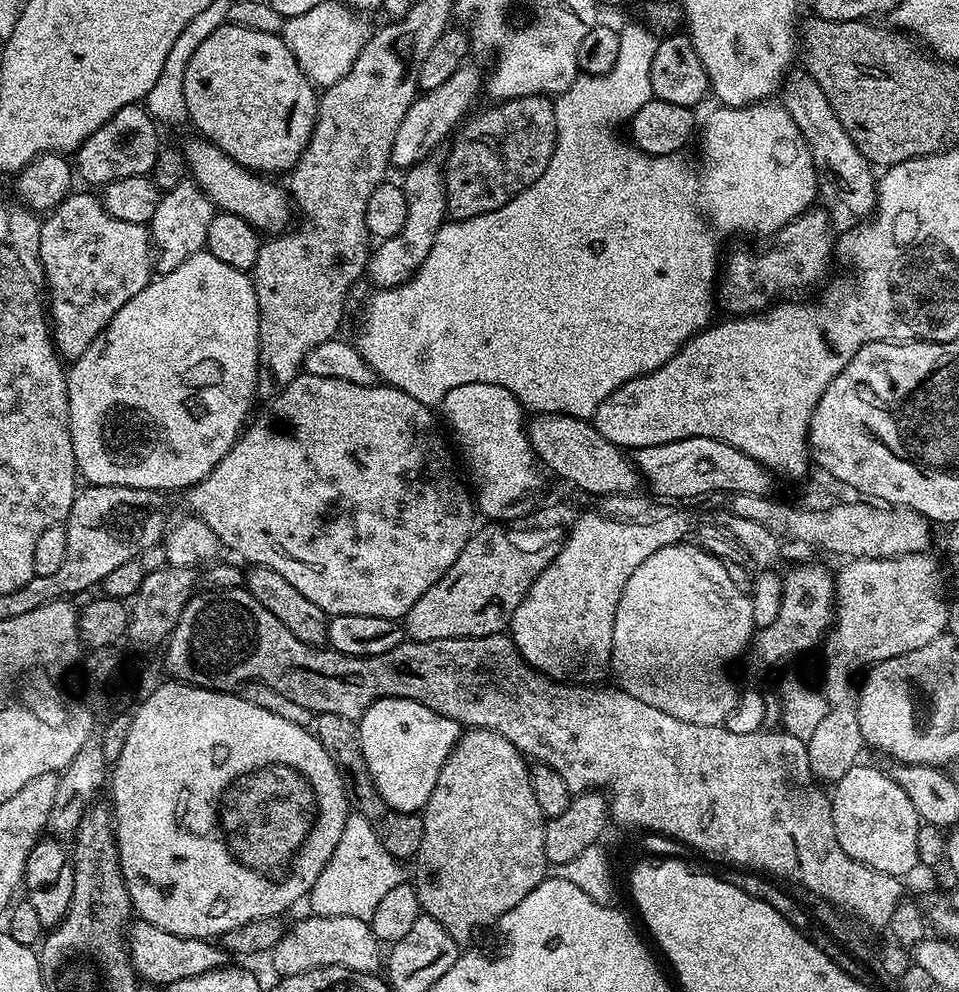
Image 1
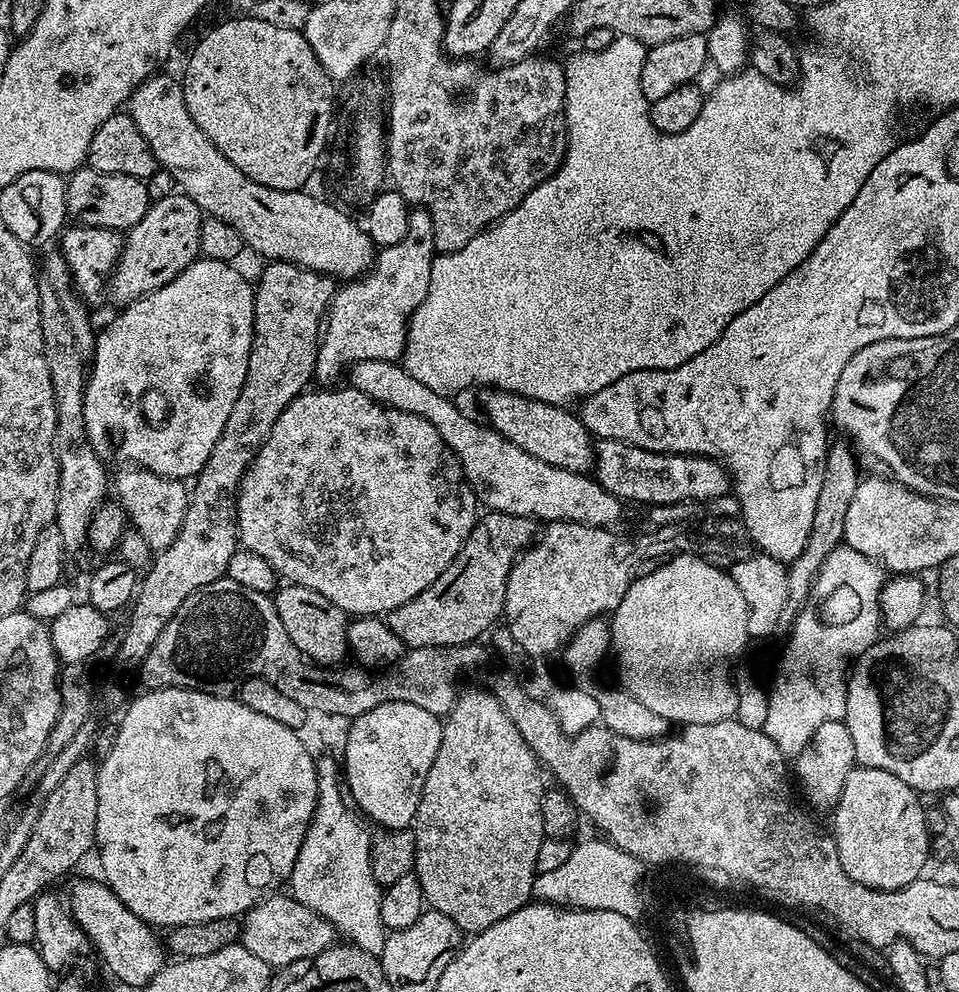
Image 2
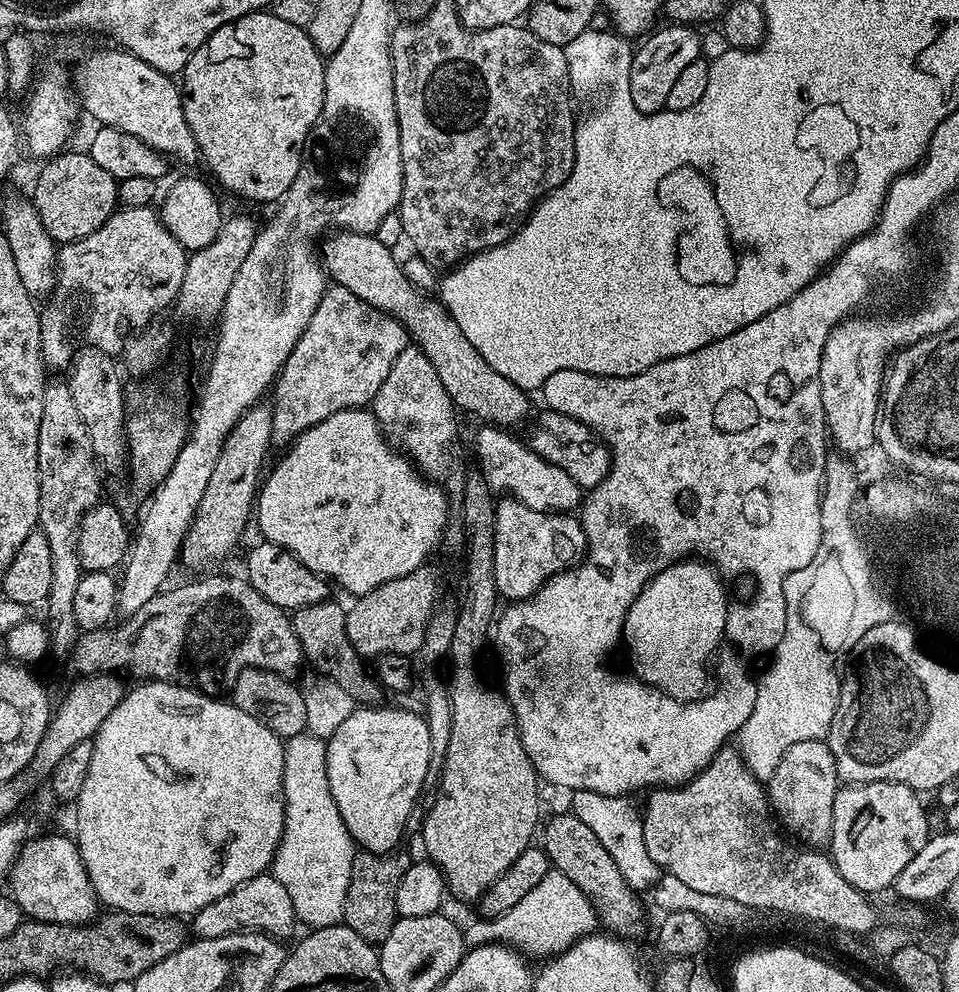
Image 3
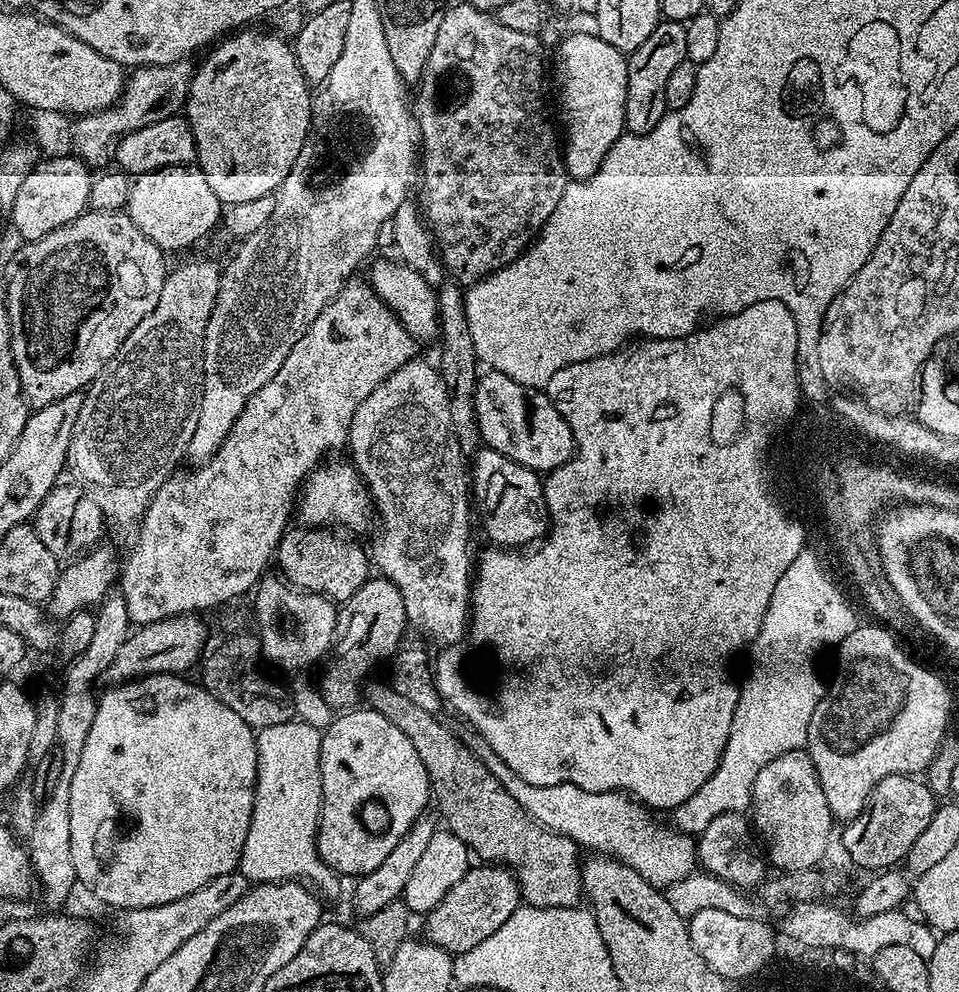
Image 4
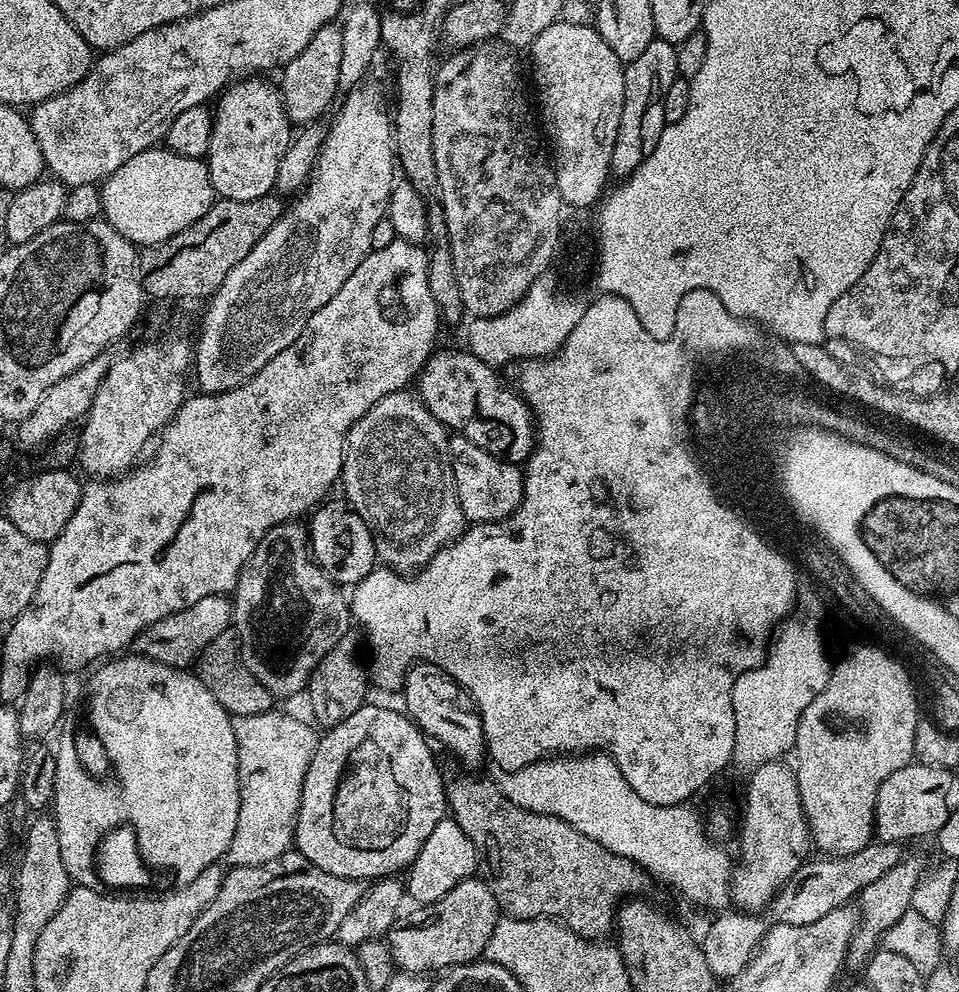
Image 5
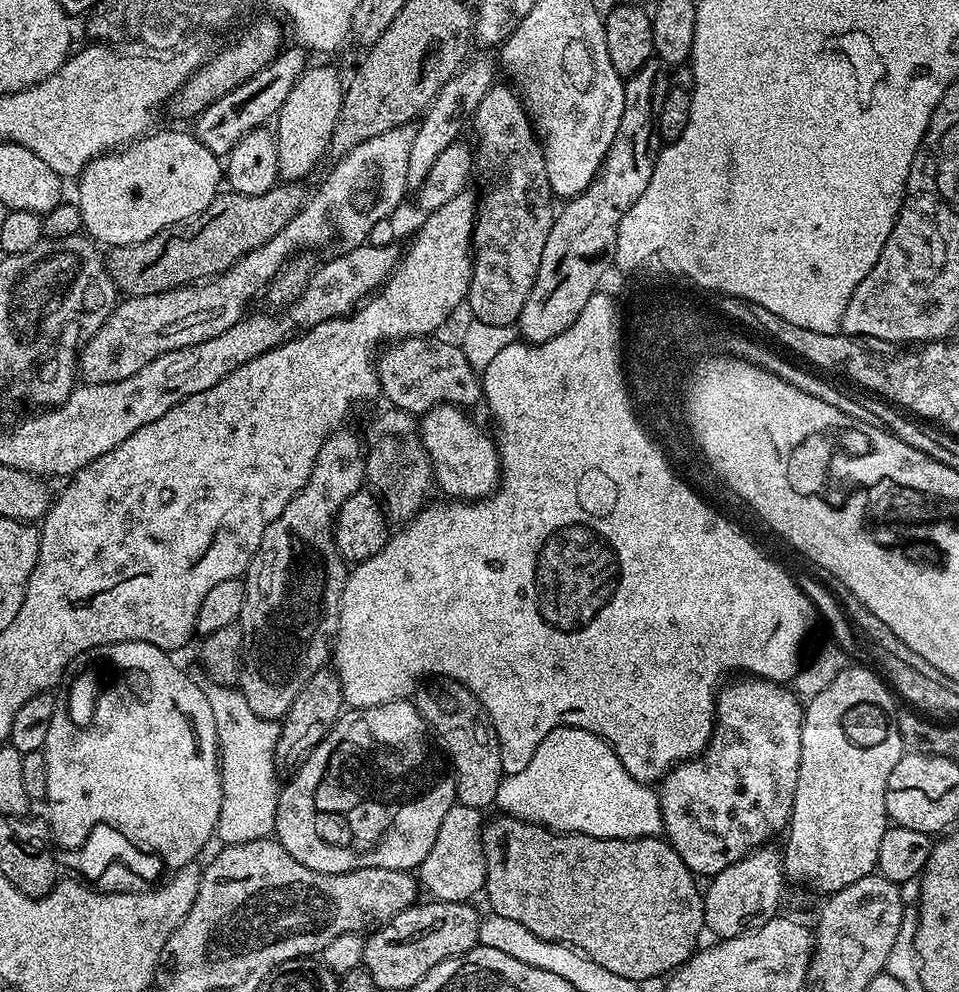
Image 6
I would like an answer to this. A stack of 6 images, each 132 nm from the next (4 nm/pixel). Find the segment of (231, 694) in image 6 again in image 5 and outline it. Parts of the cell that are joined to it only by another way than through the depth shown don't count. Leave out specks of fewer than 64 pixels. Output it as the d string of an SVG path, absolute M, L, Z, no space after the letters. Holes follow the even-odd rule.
M279 710L233 719L232 729L238 746L240 805L236 833L226 853L231 867L258 866L293 847L302 782L318 743L317 733L312 733L313 725L308 724Z

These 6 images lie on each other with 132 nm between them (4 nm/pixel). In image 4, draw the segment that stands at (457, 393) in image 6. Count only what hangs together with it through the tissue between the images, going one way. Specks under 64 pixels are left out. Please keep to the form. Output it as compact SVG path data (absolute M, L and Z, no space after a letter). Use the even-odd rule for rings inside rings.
M501 372L485 373L476 382L474 414L478 418L480 439L487 447L537 474L553 472L572 459L576 451L574 434L562 414L558 414L547 391L525 388Z

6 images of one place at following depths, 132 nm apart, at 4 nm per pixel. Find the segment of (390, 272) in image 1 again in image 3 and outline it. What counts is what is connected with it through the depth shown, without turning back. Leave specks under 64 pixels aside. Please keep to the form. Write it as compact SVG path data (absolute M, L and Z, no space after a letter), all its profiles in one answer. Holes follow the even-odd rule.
M333 283L325 287L302 338L298 338L290 358L274 381L276 397L270 400L273 441L277 445L287 446L310 426L318 426L318 422L330 418L330 414L338 414L338 410L371 405L382 382L386 382L386 374L390 374L394 362L398 362L398 354L402 354L409 344L408 331L394 317L362 302L362 298L350 294L350 290L341 284Z

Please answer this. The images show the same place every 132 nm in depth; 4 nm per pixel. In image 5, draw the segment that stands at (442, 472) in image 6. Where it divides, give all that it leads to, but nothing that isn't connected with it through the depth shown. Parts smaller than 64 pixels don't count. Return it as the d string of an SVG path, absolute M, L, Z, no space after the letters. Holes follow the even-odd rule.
M453 435L448 445L454 466L454 482L458 486L458 502L465 521L494 524L497 520L505 520L524 497L523 471L517 465L501 460L493 452L482 450L482 446L474 446L474 442L465 436Z

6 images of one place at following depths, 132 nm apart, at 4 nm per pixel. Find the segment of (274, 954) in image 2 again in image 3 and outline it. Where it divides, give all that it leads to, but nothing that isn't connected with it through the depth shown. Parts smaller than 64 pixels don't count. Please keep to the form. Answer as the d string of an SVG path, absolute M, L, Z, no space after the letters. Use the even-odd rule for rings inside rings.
M270 874L255 876L242 882L230 894L222 894L218 902L210 902L198 910L190 920L190 932L195 939L209 940L222 938L235 932L263 932L281 942L298 928L294 902L290 902L290 894L282 887L282 882Z

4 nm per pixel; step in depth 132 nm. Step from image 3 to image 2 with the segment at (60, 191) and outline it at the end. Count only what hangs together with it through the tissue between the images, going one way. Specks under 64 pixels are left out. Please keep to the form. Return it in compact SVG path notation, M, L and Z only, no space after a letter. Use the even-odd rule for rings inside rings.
M81 166L67 177L66 185L69 217L74 218L75 223L95 228L132 228L144 217L150 203L147 183L126 174L106 174Z

